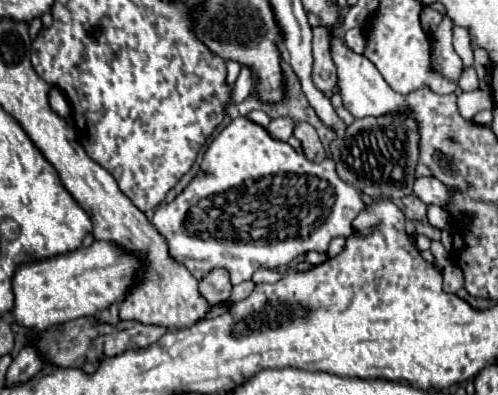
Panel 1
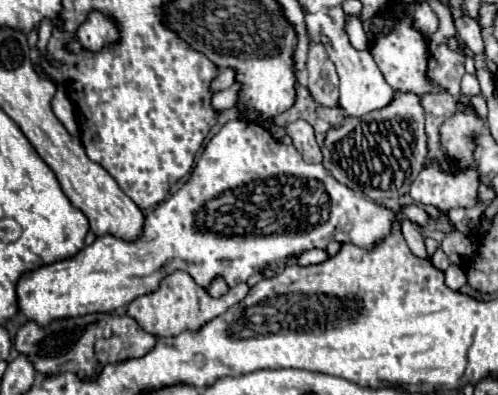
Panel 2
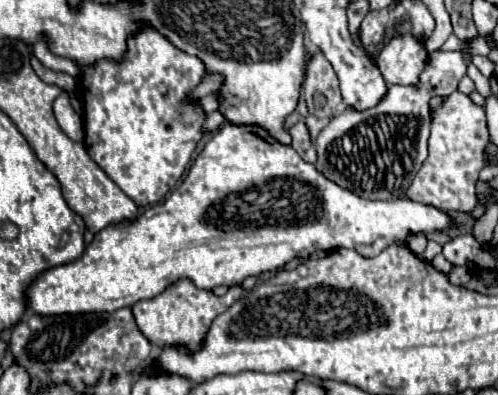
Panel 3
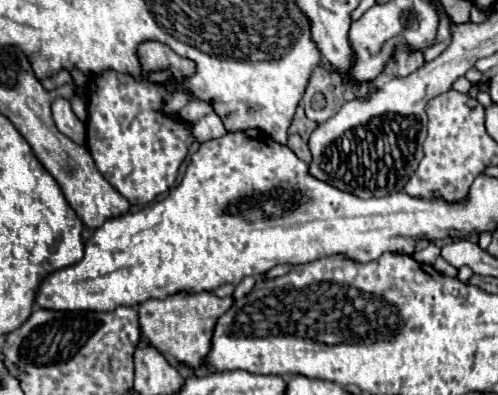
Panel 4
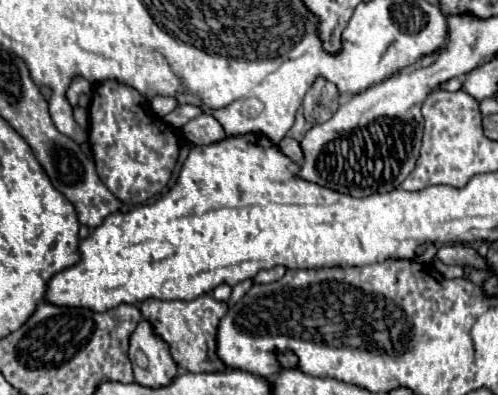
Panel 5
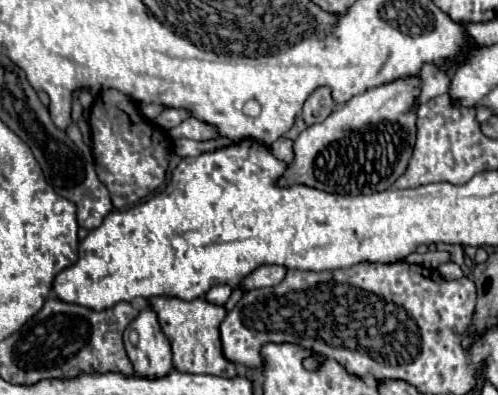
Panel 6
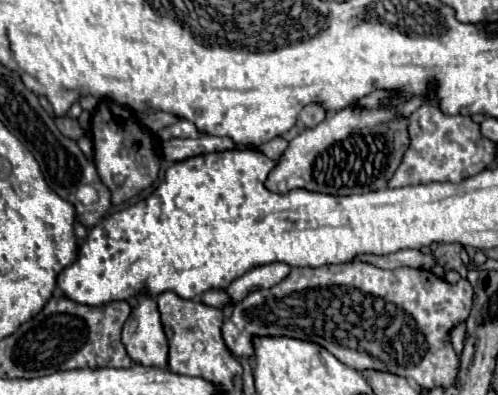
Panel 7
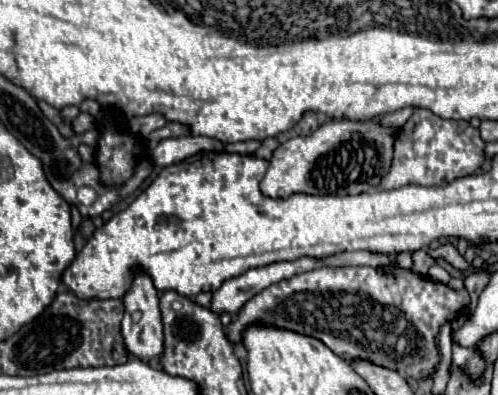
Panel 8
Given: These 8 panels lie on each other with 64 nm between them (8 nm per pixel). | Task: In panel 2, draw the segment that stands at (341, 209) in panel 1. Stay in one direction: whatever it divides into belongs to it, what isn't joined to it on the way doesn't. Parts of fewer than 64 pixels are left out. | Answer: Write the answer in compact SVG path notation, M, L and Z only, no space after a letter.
M238 118L226 122L206 144L190 180L146 216L144 236L140 240L126 242L114 236L102 236L96 238L92 246L82 248L76 256L24 272L16 284L18 310L28 322L32 320L40 326L58 318L76 318L92 312L116 312L134 298L156 290L158 282L174 270L188 272L196 284L204 288L216 276L222 276L228 286L236 286L246 282L254 272L280 268L306 250L326 250L330 240L372 248L390 234L390 222L394 218L408 218L420 226L426 224L426 214L418 206L404 206L398 214L362 198L352 192L352 188L340 184L322 164L304 162L294 146L286 146L284 142L272 138L264 126Z

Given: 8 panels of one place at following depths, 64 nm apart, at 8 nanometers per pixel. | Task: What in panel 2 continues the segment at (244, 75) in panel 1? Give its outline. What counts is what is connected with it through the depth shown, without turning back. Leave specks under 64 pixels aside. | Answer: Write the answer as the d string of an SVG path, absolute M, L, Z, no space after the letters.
M234 82L228 90L222 90L222 92L216 92L212 96L212 106L216 110L226 110L226 108L234 108L238 104L238 98L240 98L240 92L242 92L242 84L240 82Z

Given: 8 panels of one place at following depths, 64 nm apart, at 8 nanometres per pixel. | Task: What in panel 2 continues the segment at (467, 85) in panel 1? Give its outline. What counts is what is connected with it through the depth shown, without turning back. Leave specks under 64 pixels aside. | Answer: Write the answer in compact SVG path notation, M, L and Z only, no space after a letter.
M466 74L462 78L462 92L464 94L480 94L480 86L478 86L478 80L474 74Z

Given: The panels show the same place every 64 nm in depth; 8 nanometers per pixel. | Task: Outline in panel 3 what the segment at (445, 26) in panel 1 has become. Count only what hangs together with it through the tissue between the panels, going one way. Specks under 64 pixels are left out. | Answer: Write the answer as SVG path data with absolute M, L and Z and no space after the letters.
M432 52L418 86L388 86L384 100L364 112L346 108L316 138L316 168L338 186L368 200L394 200L396 196L404 196L408 184L412 184L416 172L428 158L428 100L434 94L450 96L456 92L468 62L470 56L464 52Z

